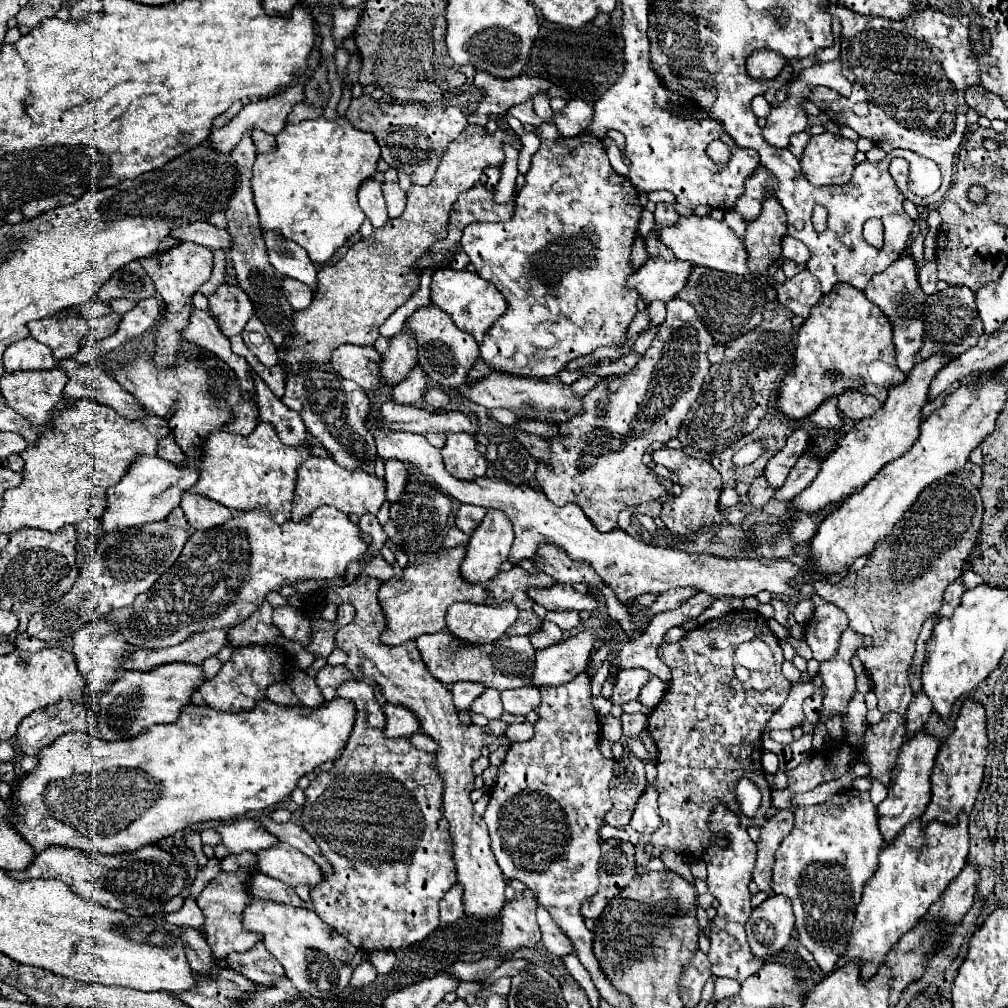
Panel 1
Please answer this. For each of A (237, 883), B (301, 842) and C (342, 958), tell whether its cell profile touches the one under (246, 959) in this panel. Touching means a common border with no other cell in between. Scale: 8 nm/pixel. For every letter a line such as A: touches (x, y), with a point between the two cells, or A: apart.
A: touches (241, 951)
B: apart
C: touches (274, 956)

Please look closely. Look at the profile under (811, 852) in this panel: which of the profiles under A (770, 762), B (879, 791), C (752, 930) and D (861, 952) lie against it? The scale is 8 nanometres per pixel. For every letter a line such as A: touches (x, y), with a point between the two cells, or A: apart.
A: apart
B: touches (871, 800)
C: touches (791, 906)
D: touches (859, 902)

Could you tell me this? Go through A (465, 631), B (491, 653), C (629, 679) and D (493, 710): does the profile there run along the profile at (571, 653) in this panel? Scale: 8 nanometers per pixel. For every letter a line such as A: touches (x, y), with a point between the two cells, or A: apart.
A: apart
B: touches (532, 666)
C: apart
D: apart

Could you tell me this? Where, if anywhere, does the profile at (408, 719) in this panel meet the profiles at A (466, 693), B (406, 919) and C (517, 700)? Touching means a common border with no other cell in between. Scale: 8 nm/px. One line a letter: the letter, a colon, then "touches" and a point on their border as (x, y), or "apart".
A: apart
B: touches (385, 727)
C: apart

